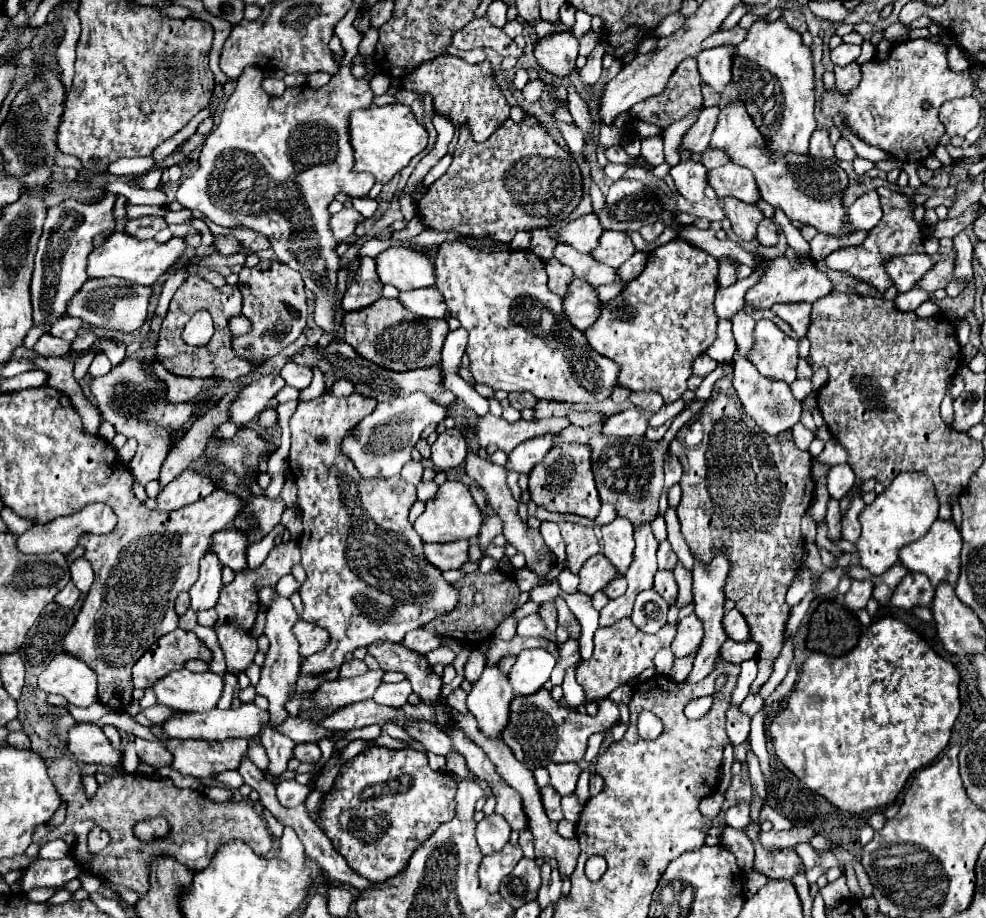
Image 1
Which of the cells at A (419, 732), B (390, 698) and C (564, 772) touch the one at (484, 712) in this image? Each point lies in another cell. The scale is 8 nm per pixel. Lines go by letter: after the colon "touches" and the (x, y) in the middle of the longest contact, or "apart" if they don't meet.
A: apart
B: apart
C: apart

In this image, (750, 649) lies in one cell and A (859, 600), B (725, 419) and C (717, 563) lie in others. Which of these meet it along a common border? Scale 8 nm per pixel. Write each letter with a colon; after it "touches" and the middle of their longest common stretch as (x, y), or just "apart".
A: apart
B: touches (757, 647)
C: touches (722, 645)

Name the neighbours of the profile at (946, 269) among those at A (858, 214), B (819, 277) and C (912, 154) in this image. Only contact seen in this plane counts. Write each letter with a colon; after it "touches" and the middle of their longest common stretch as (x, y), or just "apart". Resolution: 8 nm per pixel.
A: apart
B: apart
C: apart

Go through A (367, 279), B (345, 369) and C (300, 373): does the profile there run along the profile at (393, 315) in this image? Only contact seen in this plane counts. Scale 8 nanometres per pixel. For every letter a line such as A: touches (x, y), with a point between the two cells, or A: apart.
A: touches (363, 308)
B: touches (379, 364)
C: apart

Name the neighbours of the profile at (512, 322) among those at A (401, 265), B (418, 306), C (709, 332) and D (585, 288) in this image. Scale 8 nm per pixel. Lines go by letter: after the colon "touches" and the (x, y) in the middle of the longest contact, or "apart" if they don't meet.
A: touches (436, 276)
B: touches (444, 299)
C: touches (603, 356)
D: touches (568, 318)

